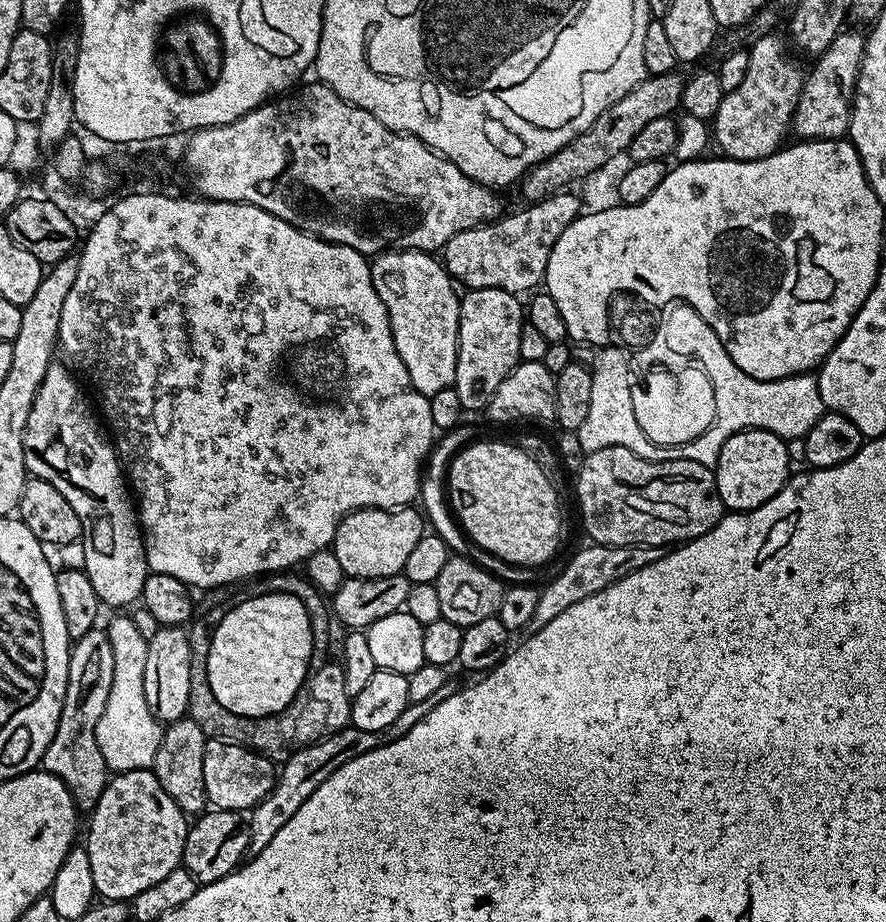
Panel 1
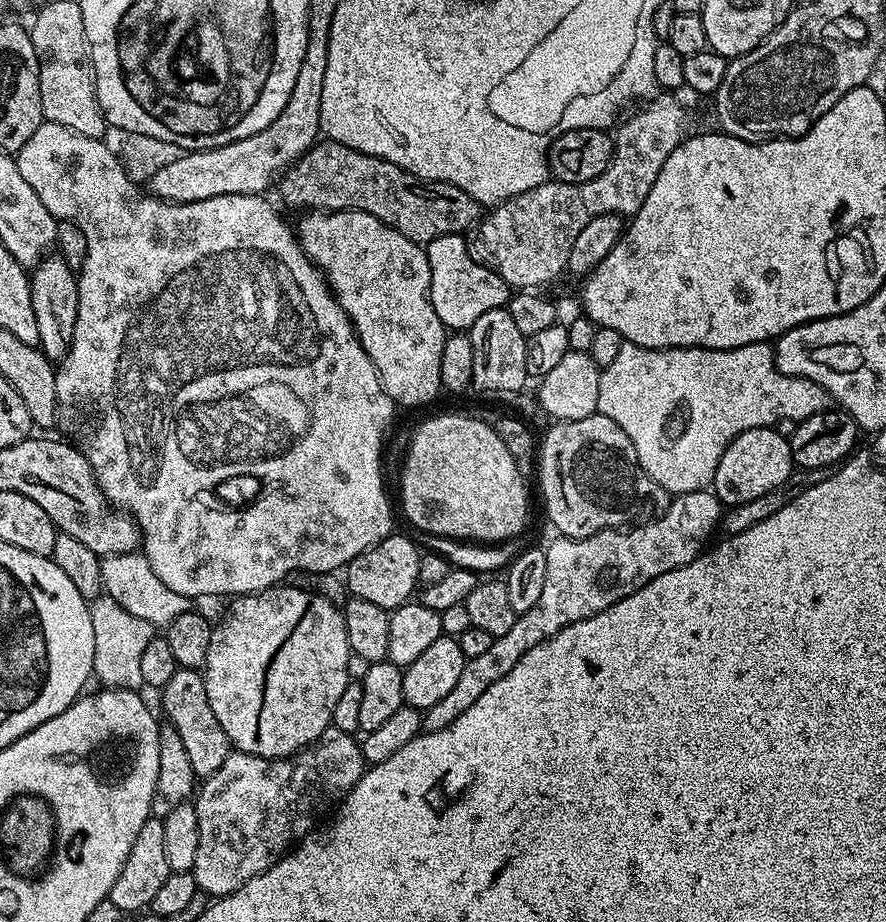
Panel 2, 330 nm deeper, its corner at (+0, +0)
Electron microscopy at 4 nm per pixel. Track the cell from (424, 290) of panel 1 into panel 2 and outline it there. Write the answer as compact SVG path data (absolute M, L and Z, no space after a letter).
M308 210L303 213L300 225L295 225L296 237L302 250L324 273L332 295L350 318L356 336L362 342L362 350L374 362L380 384L393 405L416 408L428 404L436 395L441 395L442 346L446 339L446 329L442 318L434 314L430 302L430 262L427 251L421 245L410 242L398 230L386 226L374 214L358 210L345 212L318 212Z

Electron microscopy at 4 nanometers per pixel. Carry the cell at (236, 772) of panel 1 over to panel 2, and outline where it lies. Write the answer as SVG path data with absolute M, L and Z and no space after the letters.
M177 667L176 673L162 689L164 695L164 712L167 723L178 730L182 742L186 745L186 754L190 758L190 766L194 766L194 774L203 778L214 774L222 762L226 762L230 751L228 735L222 730L218 718L214 718L214 710L210 710L210 702L206 698L206 682L203 675L195 668Z

